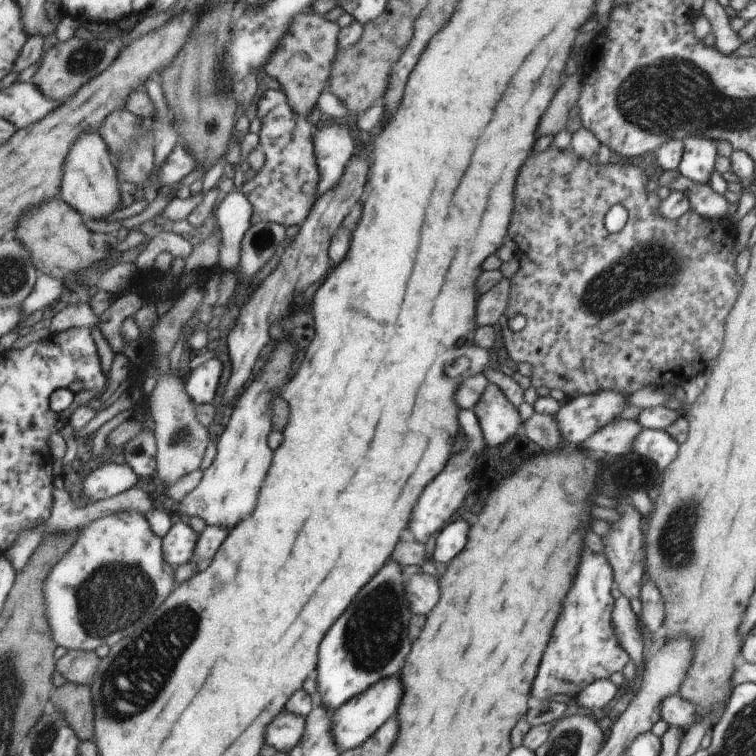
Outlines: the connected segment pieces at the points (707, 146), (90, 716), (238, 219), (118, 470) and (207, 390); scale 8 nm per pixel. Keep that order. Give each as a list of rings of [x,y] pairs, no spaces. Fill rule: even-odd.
[[[693,134],[683,138],[683,155],[679,164],[682,175],[699,183],[708,183],[716,162],[715,140],[708,135]]]
[[[68,684],[59,690],[56,699],[72,728],[82,740],[96,740],[96,704],[93,687]]]
[[[234,190],[217,208],[215,216],[223,233],[221,268],[234,272],[237,266],[241,266],[244,235],[253,224],[252,215],[252,205],[242,190]]]
[[[126,462],[96,468],[85,482],[85,499],[90,503],[109,499],[135,488],[139,474]]]
[[[216,356],[213,359],[206,359],[187,372],[187,389],[197,405],[214,403],[226,370],[224,366],[226,364],[222,362],[222,358]]]

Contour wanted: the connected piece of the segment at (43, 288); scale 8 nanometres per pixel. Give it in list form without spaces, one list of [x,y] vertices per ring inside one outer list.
[[[38,269],[38,282],[34,292],[22,302],[24,314],[30,316],[33,312],[39,309],[45,309],[45,306],[51,306],[55,299],[58,299],[62,292],[68,287],[70,283],[63,282],[62,279],[48,276]]]

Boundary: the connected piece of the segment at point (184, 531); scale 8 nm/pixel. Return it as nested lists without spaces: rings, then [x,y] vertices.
[[[176,521],[174,528],[165,536],[167,559],[176,567],[195,558],[201,534],[188,523]]]

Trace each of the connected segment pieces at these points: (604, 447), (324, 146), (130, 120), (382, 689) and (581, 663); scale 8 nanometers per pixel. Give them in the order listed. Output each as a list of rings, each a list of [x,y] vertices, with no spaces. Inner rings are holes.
[[[614,420],[596,436],[586,440],[586,448],[590,452],[604,452],[604,454],[628,454],[633,452],[634,441],[643,431],[643,426],[637,420]]]
[[[332,124],[319,131],[313,149],[321,176],[320,196],[338,184],[347,162],[354,156],[356,142],[347,126]]]
[[[122,112],[122,114],[114,114],[112,118],[108,118],[106,126],[102,128],[102,134],[106,138],[106,142],[110,144],[112,152],[118,156],[118,168],[120,168],[120,177],[124,183],[130,184],[134,182],[134,186],[142,185],[144,191],[144,199],[149,203],[158,195],[158,190],[151,182],[151,174],[156,164],[156,138],[154,132],[148,125],[142,122],[142,118],[138,118],[132,112]],[[122,116],[122,126],[114,126],[118,122],[118,118]]]
[[[386,678],[384,682],[380,682],[380,686],[372,685],[368,690],[360,693],[358,696],[351,698],[340,709],[336,709],[332,714],[332,730],[335,741],[341,751],[348,748],[356,748],[360,746],[364,740],[368,740],[386,720],[390,720],[402,700],[402,682],[400,678]]]
[[[584,552],[584,558],[580,562],[580,574],[576,576],[576,582],[572,590],[568,592],[568,598],[564,600],[564,610],[560,612],[560,626],[556,626],[556,638],[552,638],[552,646],[548,646],[548,654],[544,654],[544,666],[540,666],[540,678],[536,678],[536,690],[532,690],[535,704],[542,702],[546,696],[558,696],[558,694],[570,694],[572,698],[576,692],[581,692],[594,683],[594,680],[604,680],[616,672],[622,672],[631,657],[628,652],[618,644],[618,638],[612,630],[612,608],[614,598],[610,594],[612,590],[612,566],[604,555]]]

